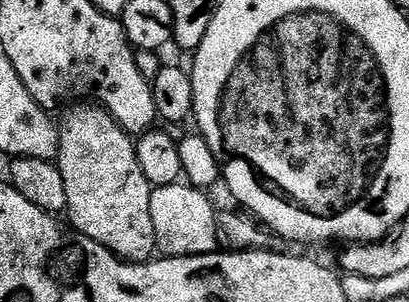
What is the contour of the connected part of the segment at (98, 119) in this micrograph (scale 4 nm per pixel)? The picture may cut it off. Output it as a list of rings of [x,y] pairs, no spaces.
[[[75,104],[68,110],[59,126],[57,165],[61,180],[65,180],[65,218],[70,229],[101,244],[124,262],[152,261],[157,254],[150,215],[153,187],[141,172],[132,135],[102,105]]]

